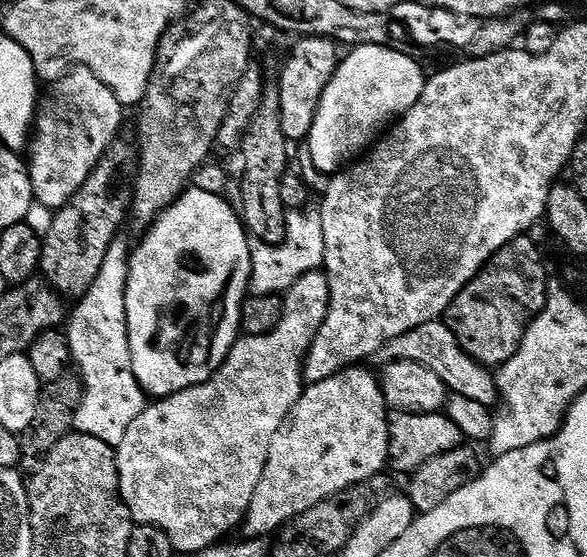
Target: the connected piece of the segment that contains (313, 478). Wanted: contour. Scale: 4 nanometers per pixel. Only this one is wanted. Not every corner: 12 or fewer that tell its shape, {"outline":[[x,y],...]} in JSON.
{"outline":[[366,366],[306,384],[244,515],[266,538],[388,464]]}

